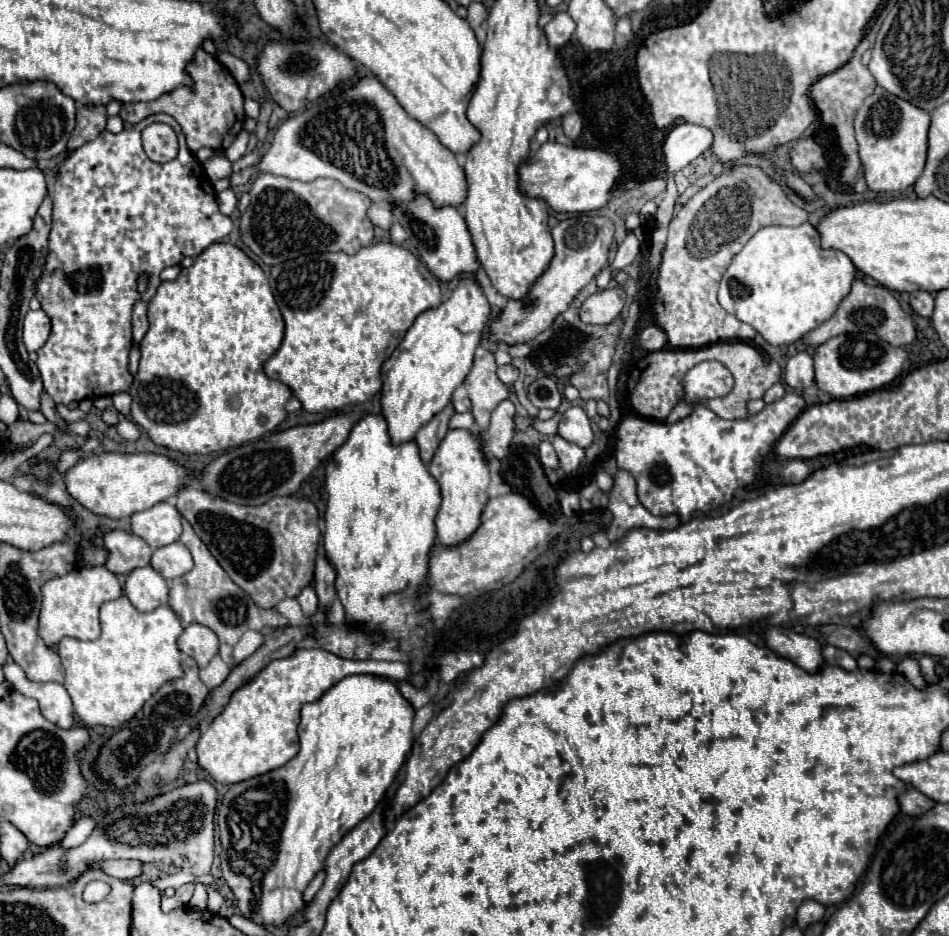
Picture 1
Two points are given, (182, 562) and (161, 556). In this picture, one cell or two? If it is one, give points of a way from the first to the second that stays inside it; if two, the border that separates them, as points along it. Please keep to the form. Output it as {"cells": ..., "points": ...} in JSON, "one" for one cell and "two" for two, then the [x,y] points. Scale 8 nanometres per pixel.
{"cells":"one","points":[[172,557]]}

